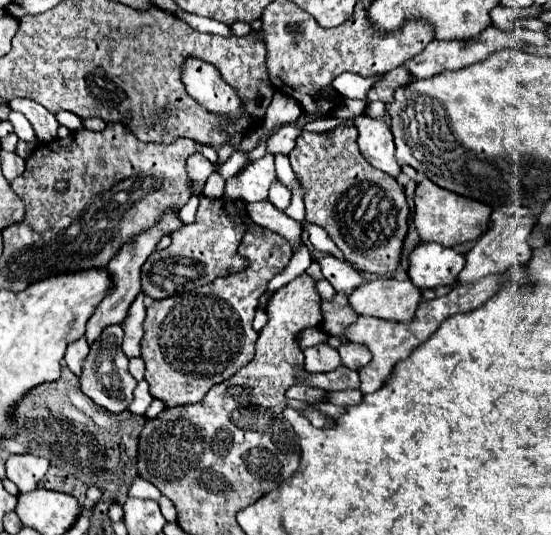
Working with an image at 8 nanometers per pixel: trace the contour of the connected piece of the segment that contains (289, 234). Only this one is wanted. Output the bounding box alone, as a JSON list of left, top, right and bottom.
[246,201,302,251]

